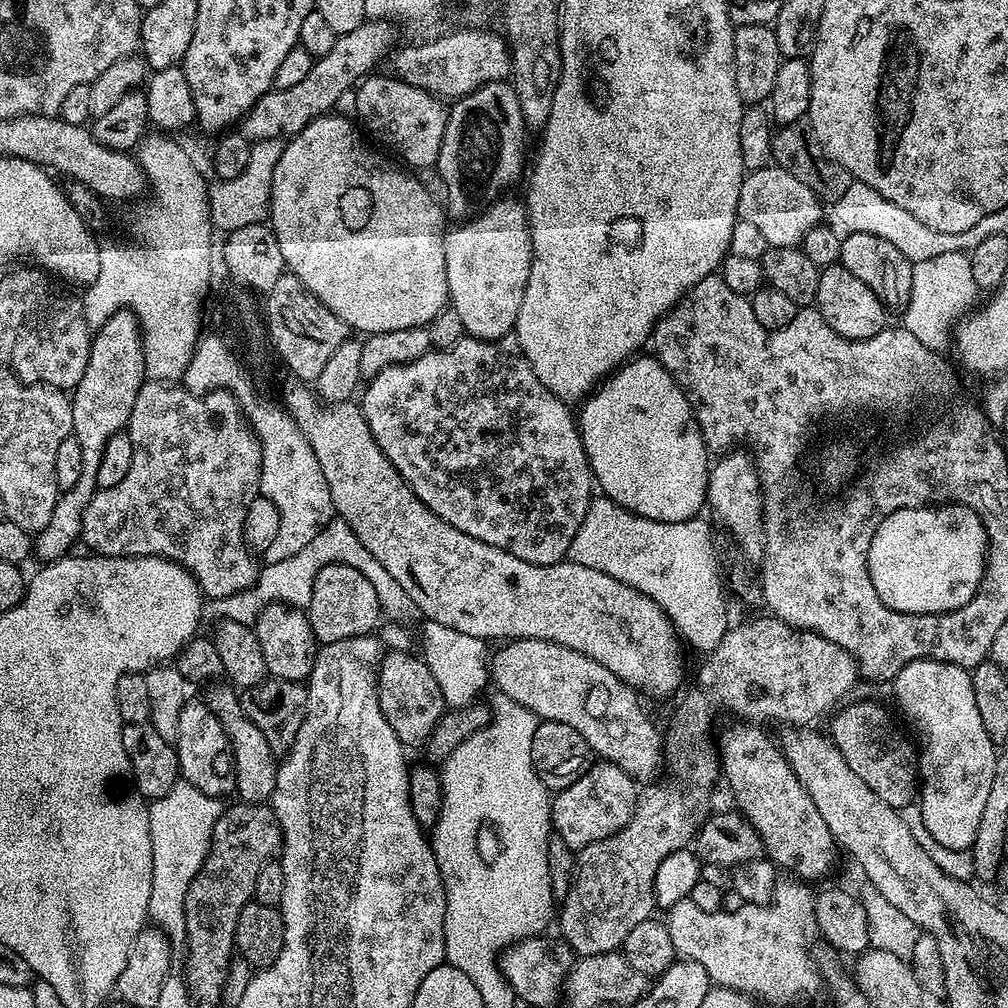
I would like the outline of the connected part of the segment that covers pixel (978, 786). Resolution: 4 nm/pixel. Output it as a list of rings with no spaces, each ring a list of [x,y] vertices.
[[[915,660],[896,675],[890,688],[896,695],[896,704],[901,714],[916,727],[920,735],[918,803],[930,837],[952,851],[971,849],[974,834],[978,834],[978,821],[982,819],[982,810],[986,807],[986,798],[990,798],[990,782],[994,782],[994,762],[998,751],[990,734],[986,734],[986,726],[982,726],[982,718],[974,702],[971,671],[937,660]]]

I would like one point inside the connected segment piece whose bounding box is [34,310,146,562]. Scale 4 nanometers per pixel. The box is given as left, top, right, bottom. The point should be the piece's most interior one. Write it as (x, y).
(101, 403)

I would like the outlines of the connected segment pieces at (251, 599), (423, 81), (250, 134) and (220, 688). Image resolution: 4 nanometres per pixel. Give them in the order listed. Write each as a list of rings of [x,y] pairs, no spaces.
[[[336,516],[318,531],[318,534],[298,554],[291,555],[282,562],[265,563],[251,588],[242,590],[238,594],[230,594],[221,600],[211,601],[210,608],[217,612],[217,617],[246,625],[251,625],[263,608],[277,602],[303,609],[310,602],[310,593],[314,590],[314,578],[318,578],[318,573],[331,564],[354,566],[358,574],[366,574],[366,578],[370,578],[370,582],[376,585],[376,593],[381,602],[408,600],[406,590],[402,590],[402,586],[394,582],[394,577],[387,572],[386,566],[382,566],[382,562],[378,562],[378,558],[374,558],[374,554],[370,554],[366,546],[362,546],[358,534],[354,534],[349,524]]]
[[[466,28],[462,32],[448,32],[445,36],[438,37],[437,40],[426,41],[425,44],[412,44],[409,48],[397,47],[387,57],[387,71],[396,79],[412,86],[418,86],[432,93],[433,96],[441,98],[468,96],[474,90],[481,88],[483,84],[509,79],[512,71],[512,54],[507,39],[499,31],[497,32],[487,32],[484,28]]]
[[[365,19],[364,24],[358,26],[358,30],[339,33],[330,54],[319,57],[313,63],[305,80],[286,90],[272,88],[265,96],[258,98],[258,102],[254,102],[254,106],[244,115],[242,121],[245,138],[253,142],[291,138],[297,136],[311,120],[331,113],[335,109],[332,107],[348,91],[349,95],[375,69],[372,67],[380,59],[381,63],[397,47],[396,28],[397,25],[391,20]]]
[[[224,682],[213,683],[211,685],[213,688],[208,693],[203,693],[202,699],[210,706],[218,722],[222,722],[222,730],[226,730],[226,738],[232,747],[236,763],[235,795],[245,804],[263,804],[271,801],[274,794],[278,757],[270,750],[270,742],[266,742],[262,730],[258,730],[258,726],[250,722],[246,710],[240,704],[239,695],[227,683],[224,683],[225,685],[222,683]]]

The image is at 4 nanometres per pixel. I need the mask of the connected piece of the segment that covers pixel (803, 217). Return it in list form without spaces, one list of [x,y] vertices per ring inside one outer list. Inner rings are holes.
[[[775,164],[745,175],[738,196],[737,219],[752,223],[769,247],[797,247],[810,229],[822,221],[823,203],[808,186]]]

